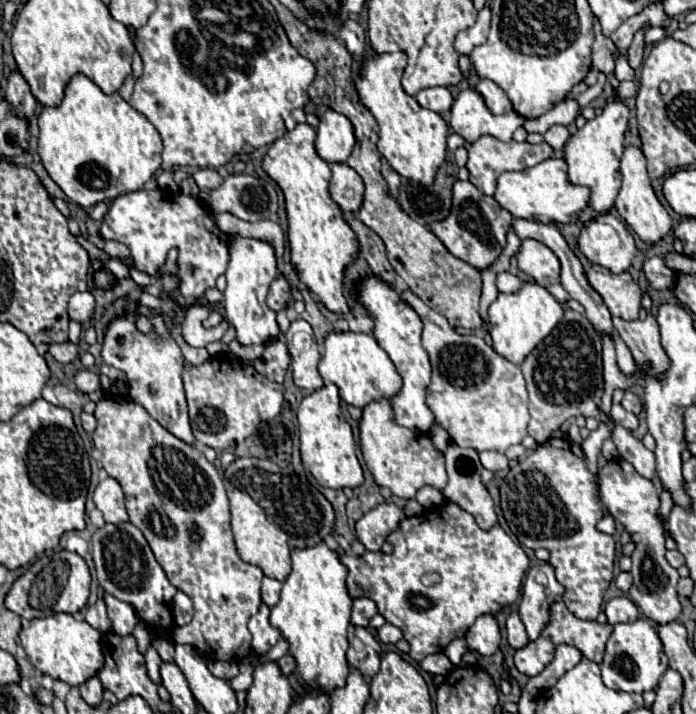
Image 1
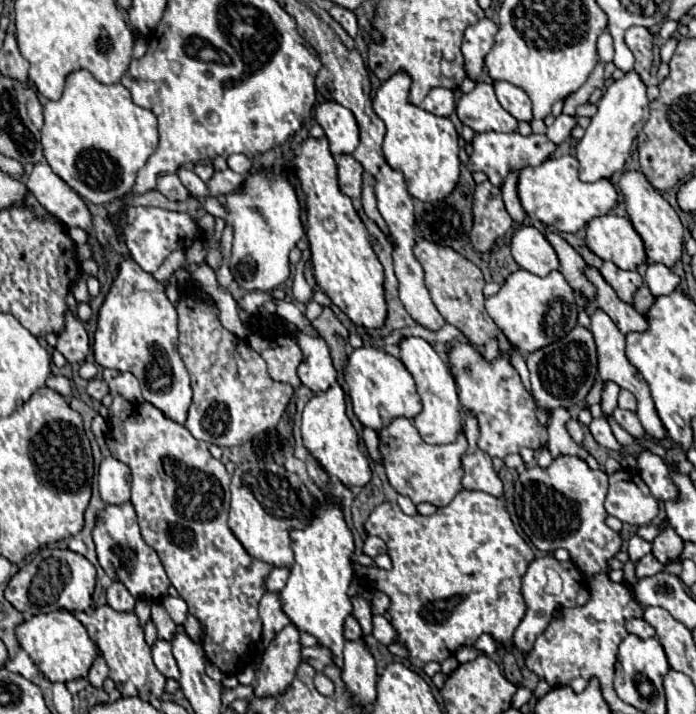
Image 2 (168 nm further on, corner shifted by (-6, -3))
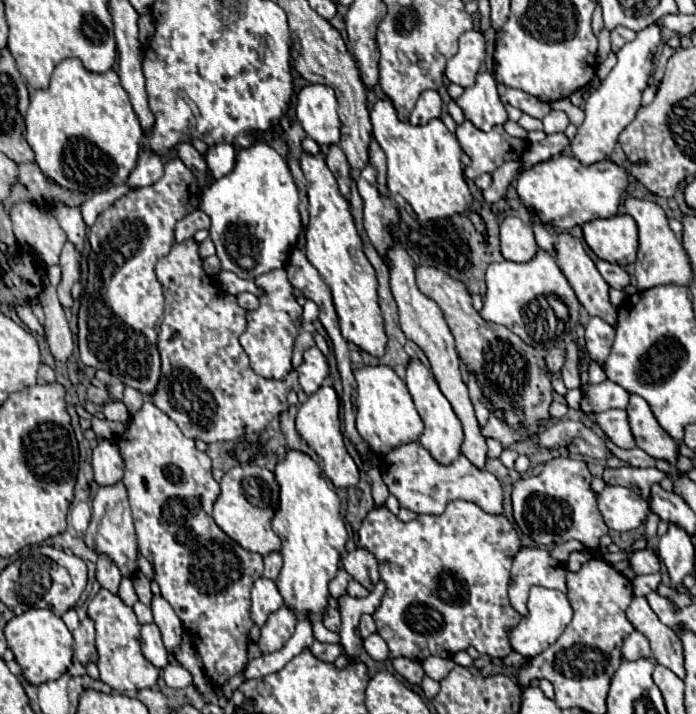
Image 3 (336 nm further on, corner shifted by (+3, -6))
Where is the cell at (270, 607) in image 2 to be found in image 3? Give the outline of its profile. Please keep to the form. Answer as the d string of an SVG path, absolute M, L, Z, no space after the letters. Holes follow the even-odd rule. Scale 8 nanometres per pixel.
M258 578L252 586L252 620L256 626L264 626L268 616L284 606L284 600L272 580Z

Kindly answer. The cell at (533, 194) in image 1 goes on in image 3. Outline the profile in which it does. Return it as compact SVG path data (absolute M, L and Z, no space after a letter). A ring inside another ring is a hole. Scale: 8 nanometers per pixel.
M556 156L546 162L540 162L534 168L522 172L516 180L520 202L530 212L534 212L542 220L542 224L548 224L558 230L582 226L592 218L616 216L626 186L628 186L626 172L612 160L602 160L600 164L584 168L572 156Z

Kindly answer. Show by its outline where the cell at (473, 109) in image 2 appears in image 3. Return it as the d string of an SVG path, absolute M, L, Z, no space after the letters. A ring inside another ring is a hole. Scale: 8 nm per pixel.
M490 72L478 74L476 84L466 88L464 94L456 98L456 104L462 108L464 118L482 132L490 132L494 126L508 120L508 112L500 102L496 80Z

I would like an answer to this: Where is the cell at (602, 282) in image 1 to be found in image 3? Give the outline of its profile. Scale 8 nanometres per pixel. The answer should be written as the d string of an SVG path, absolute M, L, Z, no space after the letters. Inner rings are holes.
M596 258L596 268L602 274L602 278L608 282L610 288L624 290L630 284L630 276L618 264L610 264L610 262L604 262L604 260Z

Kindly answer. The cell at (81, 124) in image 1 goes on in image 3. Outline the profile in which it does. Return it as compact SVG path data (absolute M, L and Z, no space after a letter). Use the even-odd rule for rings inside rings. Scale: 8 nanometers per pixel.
M68 58L56 66L50 80L50 88L38 90L30 98L30 108L26 114L26 140L36 154L36 164L40 166L40 170L56 184L68 190L96 194L120 182L126 182L126 178L138 162L140 138L140 120L128 100L128 94L120 86L120 78L114 70L94 74L88 72L78 58Z

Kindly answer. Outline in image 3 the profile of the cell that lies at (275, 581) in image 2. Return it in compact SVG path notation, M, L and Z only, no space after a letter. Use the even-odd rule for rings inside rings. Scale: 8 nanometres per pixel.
M272 552L264 558L264 572L262 576L268 578L268 580L276 580L278 574L280 574L280 568L282 568L282 556L280 552Z

